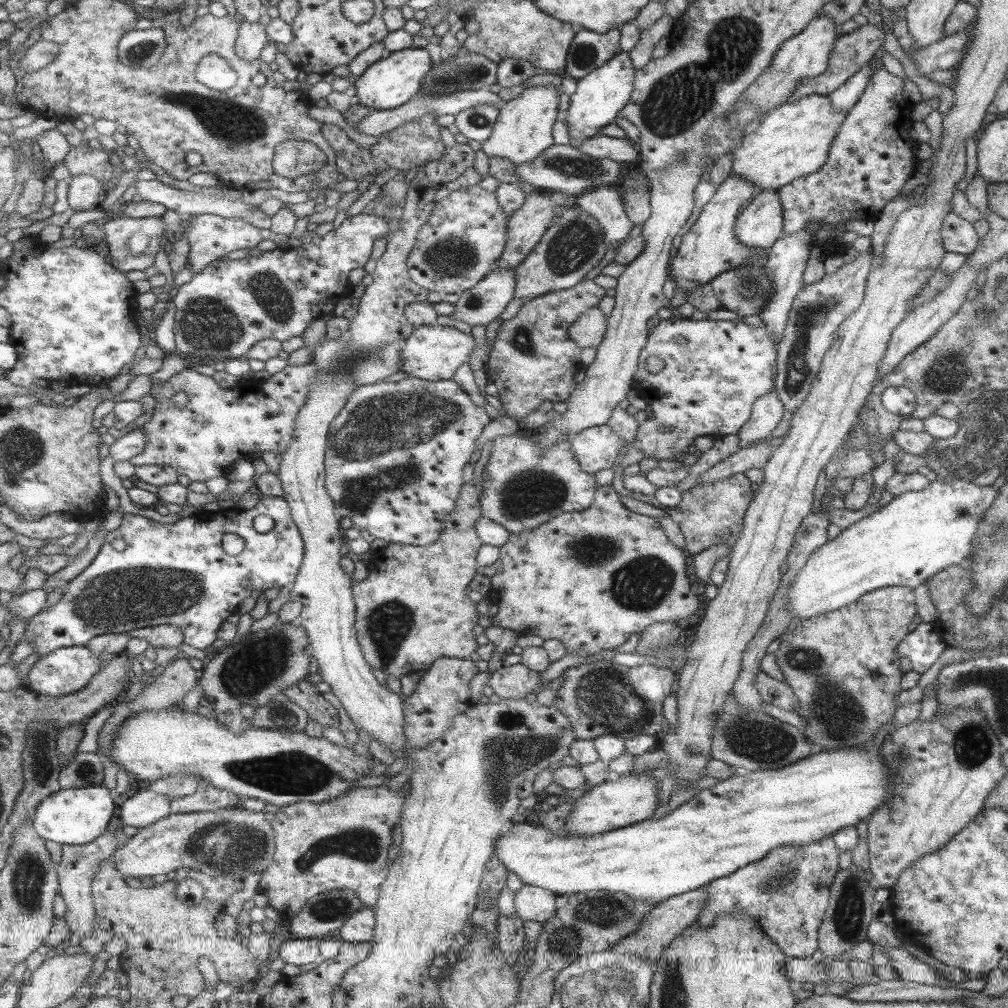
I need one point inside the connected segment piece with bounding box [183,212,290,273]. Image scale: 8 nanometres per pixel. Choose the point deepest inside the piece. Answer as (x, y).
(211, 236)

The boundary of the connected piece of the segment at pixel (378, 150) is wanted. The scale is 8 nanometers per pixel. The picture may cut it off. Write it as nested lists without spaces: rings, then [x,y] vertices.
[[[428,114],[423,118],[412,120],[394,131],[382,134],[375,145],[369,148],[361,148],[359,144],[355,144],[339,126],[333,124],[324,124],[325,140],[329,142],[329,146],[336,152],[339,168],[348,179],[353,179],[360,182],[369,176],[372,172],[381,174],[389,168],[397,170],[409,170],[413,166],[421,166],[430,163],[431,161],[441,160],[447,154],[445,142],[441,138],[441,125],[435,123],[438,114]]]

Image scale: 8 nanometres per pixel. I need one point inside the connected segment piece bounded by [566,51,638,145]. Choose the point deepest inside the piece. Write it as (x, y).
(600, 97)

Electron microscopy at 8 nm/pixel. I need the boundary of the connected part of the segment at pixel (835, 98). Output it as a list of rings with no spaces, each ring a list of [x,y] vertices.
[[[873,59],[869,60],[859,72],[853,74],[853,77],[850,77],[844,85],[826,95],[830,98],[833,107],[838,111],[845,111],[847,114],[848,110],[863,94],[865,87],[867,87],[867,81],[869,81],[869,75],[871,75],[871,67],[873,67]]]

